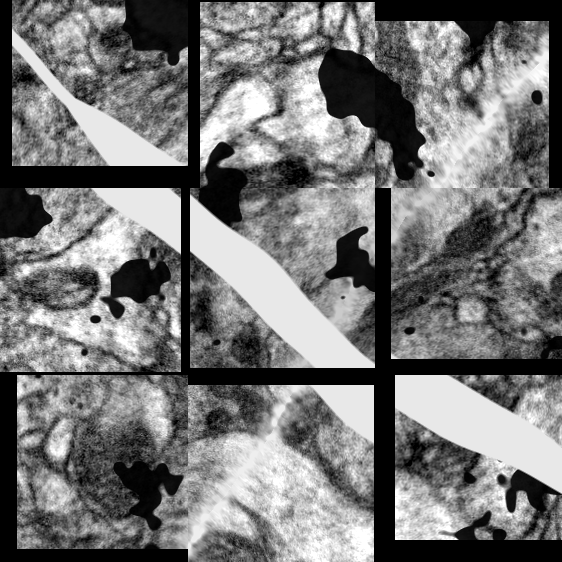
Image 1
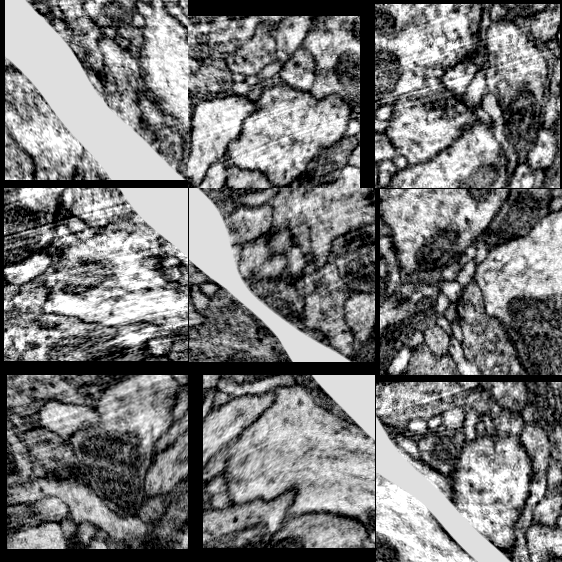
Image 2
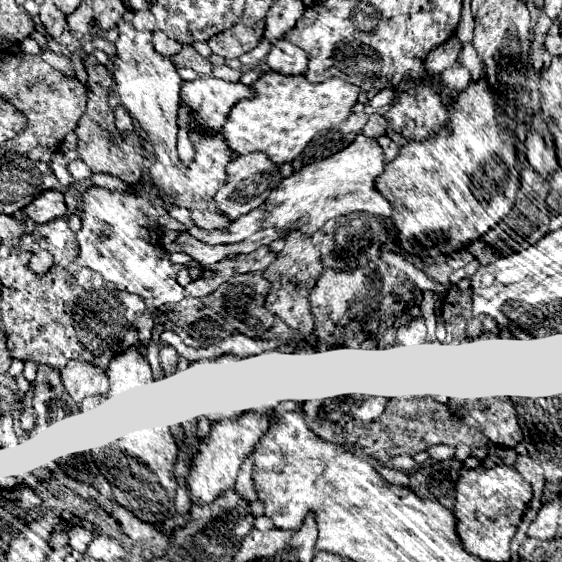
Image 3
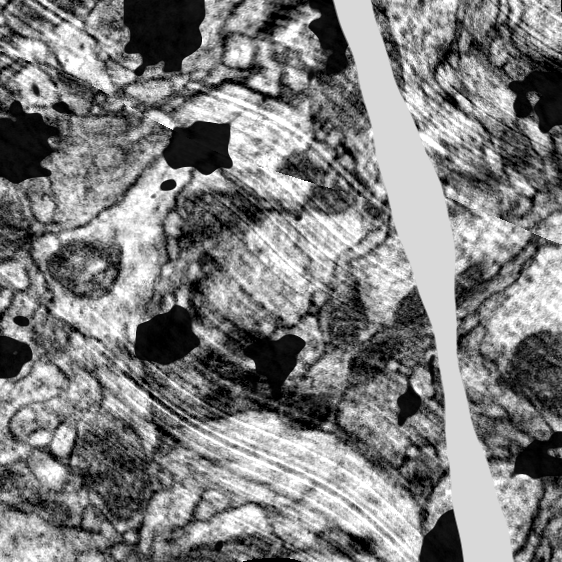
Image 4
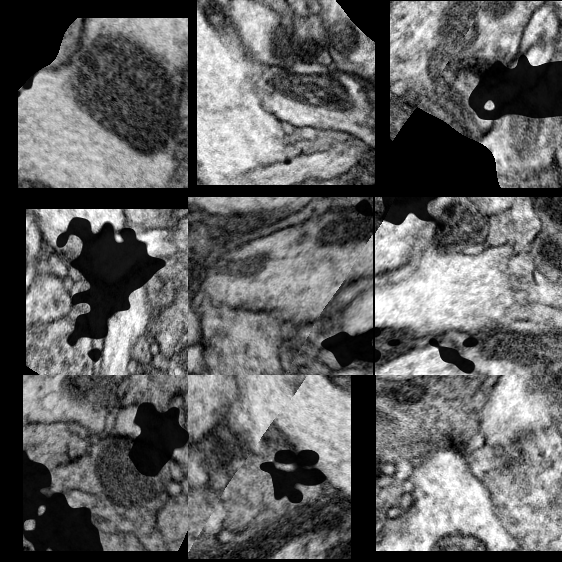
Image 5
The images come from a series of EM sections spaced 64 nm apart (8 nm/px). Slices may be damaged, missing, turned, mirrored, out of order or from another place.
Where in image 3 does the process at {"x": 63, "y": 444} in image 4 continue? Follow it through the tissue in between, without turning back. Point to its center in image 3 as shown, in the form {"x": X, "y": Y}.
{"x": 79, "y": 379}

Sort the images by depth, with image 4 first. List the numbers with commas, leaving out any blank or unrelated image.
4, 1, 5, 2, 3

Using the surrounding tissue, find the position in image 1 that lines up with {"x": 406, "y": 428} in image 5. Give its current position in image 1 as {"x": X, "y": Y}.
{"x": 204, "y": 389}

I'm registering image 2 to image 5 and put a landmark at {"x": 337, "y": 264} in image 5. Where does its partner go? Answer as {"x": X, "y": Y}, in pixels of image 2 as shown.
{"x": 420, "y": 224}

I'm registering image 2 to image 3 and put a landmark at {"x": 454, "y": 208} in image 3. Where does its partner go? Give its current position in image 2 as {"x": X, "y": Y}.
{"x": 454, "y": 208}

